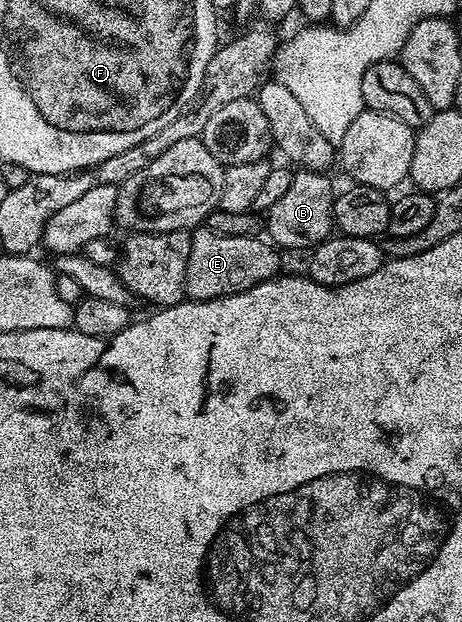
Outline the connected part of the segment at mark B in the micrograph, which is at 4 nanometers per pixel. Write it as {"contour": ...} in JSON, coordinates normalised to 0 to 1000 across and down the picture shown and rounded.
{"contour":[[[662,270],[634,277],[628,301],[610,320],[602,320],[602,326],[576,339],[576,375],[591,395],[608,402],[673,404],[721,379],[719,334],[727,325],[727,310],[710,283],[708,277]]]}

